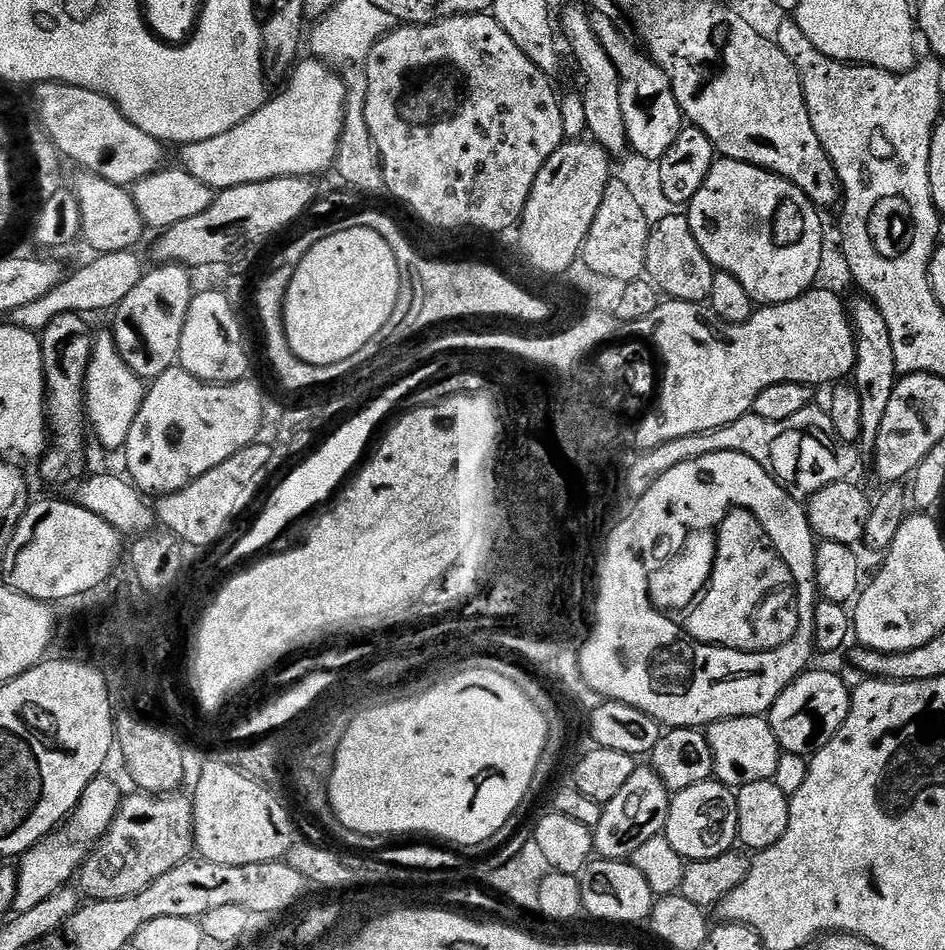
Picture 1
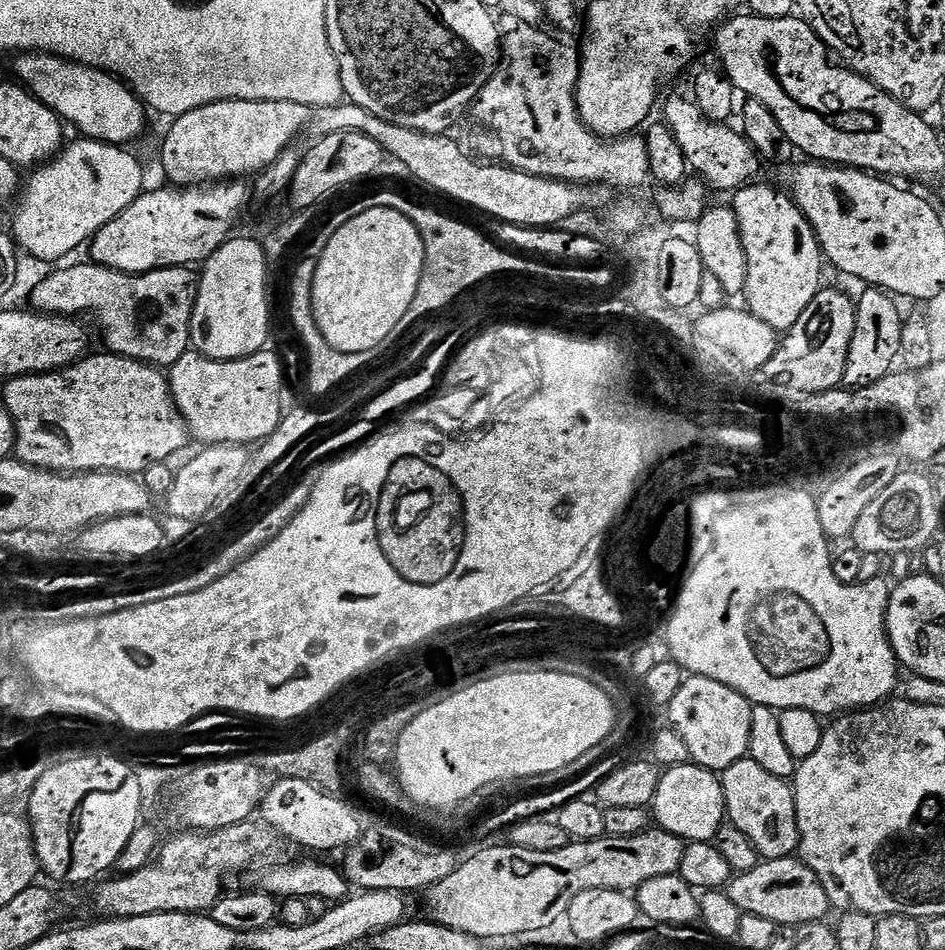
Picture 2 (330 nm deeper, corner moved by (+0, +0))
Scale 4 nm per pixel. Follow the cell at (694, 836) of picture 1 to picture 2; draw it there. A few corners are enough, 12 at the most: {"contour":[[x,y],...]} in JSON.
{"contour":[[667,769],[650,812],[680,840],[715,841],[726,823],[721,777]]}

